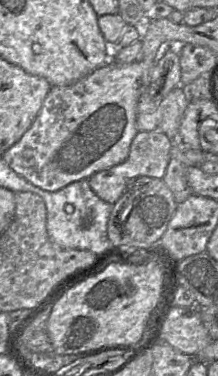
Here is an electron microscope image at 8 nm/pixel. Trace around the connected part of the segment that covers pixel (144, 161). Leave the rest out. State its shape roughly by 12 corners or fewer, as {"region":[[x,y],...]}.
{"region":[[139,131],[124,162],[88,179],[114,205],[136,178],[162,179],[173,142]]}

